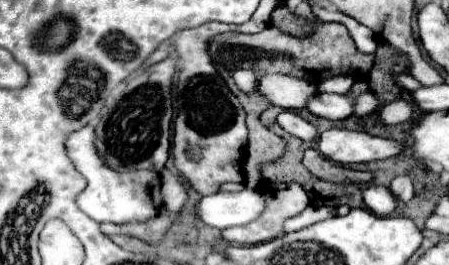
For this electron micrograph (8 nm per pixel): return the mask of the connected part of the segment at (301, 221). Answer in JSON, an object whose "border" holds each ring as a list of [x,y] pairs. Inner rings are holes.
{"border":[[[309,205],[301,215],[287,219],[283,229],[285,229],[285,233],[287,231],[299,231],[299,229],[305,229],[313,223],[323,221],[323,219],[331,219],[335,215],[337,215],[337,207],[313,207],[313,205]]]}

